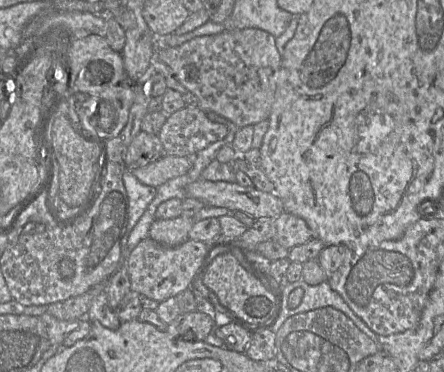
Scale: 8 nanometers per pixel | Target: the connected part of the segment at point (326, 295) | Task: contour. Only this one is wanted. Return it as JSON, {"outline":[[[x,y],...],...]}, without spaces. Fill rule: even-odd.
{"outline":[[[300,279],[293,283],[288,282],[280,290],[282,309],[275,325],[273,326],[272,331],[274,333],[276,333],[283,323],[293,315],[330,306],[343,312],[363,333],[378,345],[379,335],[371,330],[365,322],[353,312],[344,299],[331,288],[327,280],[318,285],[309,285],[303,279]],[[297,288],[304,290],[302,300],[298,307],[290,309],[288,306],[288,298],[291,292]]]}

